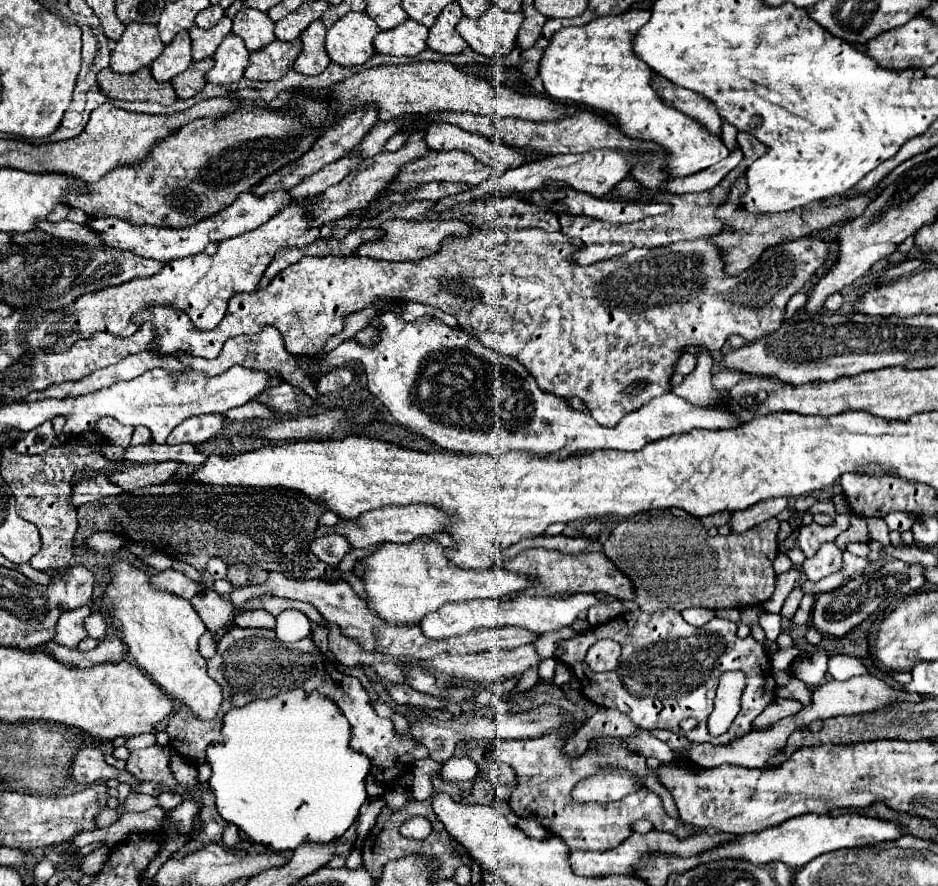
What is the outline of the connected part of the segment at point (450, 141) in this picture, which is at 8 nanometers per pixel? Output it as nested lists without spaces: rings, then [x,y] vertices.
[[[430,123],[424,131],[424,141],[432,151],[460,149],[474,155],[478,161],[486,155],[486,137],[462,131],[460,127],[448,123]]]

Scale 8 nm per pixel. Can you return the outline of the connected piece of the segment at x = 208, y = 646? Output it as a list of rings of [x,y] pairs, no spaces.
[[[206,631],[206,633],[200,637],[200,641],[198,641],[198,649],[200,649],[200,653],[204,655],[204,659],[214,657],[214,653],[216,653],[216,643],[214,643],[210,631]]]

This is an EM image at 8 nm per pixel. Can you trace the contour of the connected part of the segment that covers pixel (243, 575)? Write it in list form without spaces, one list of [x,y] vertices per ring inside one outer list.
[[[236,565],[228,567],[228,575],[226,575],[226,579],[230,581],[232,589],[252,585],[252,583],[250,583],[250,571],[248,571],[244,565],[240,565],[240,567],[236,567]]]

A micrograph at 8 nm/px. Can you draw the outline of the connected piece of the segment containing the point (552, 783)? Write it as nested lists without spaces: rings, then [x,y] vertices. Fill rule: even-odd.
[[[546,733],[536,739],[520,739],[520,741],[508,741],[508,757],[500,757],[500,761],[506,759],[514,769],[518,769],[518,787],[516,787],[516,813],[520,815],[522,807],[526,809],[526,815],[538,819],[552,835],[560,837],[570,849],[584,849],[584,851],[606,851],[618,847],[624,839],[632,835],[632,823],[638,819],[648,819],[654,825],[654,831],[666,831],[676,835],[678,839],[692,837],[696,829],[688,823],[680,823],[674,817],[670,817],[664,811],[662,799],[650,791],[648,787],[642,787],[628,795],[626,799],[614,801],[614,803],[578,803],[572,799],[574,785],[586,777],[586,773],[596,771],[598,767],[622,767],[634,773],[652,773],[646,767],[646,759],[632,755],[632,751],[626,751],[620,743],[600,743],[598,747],[590,747],[580,757],[566,757],[564,755],[564,739],[566,733]]]

